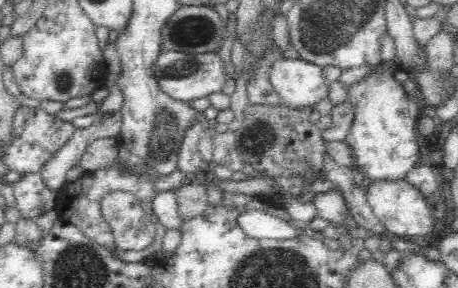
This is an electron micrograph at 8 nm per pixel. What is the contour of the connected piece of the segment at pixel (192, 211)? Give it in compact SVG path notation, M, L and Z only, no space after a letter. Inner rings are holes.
M191 182L174 190L177 201L177 216L187 220L202 215L209 207L206 183Z

